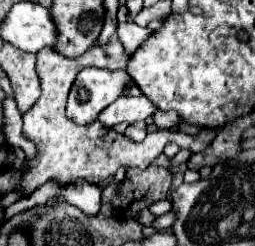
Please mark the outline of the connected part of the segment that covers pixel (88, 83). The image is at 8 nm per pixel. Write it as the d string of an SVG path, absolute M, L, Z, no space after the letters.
M86 67L76 77L70 89L66 115L76 125L88 125L96 121L100 111L106 109L112 101L116 101L128 83L130 77L124 69L110 71L110 69Z

